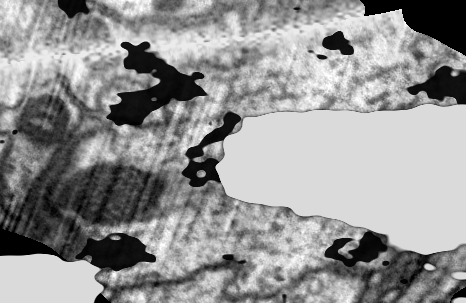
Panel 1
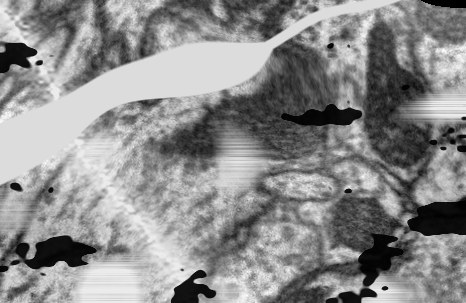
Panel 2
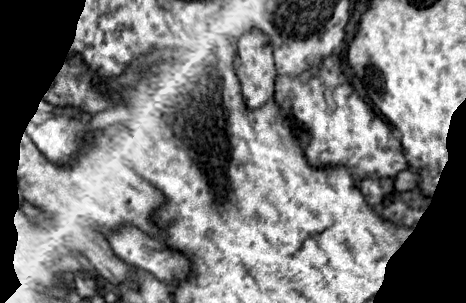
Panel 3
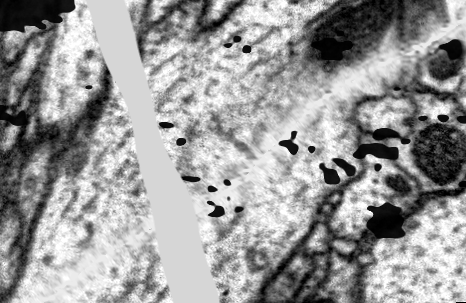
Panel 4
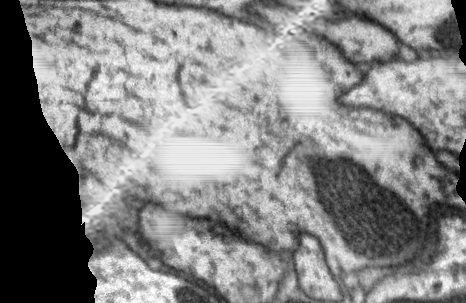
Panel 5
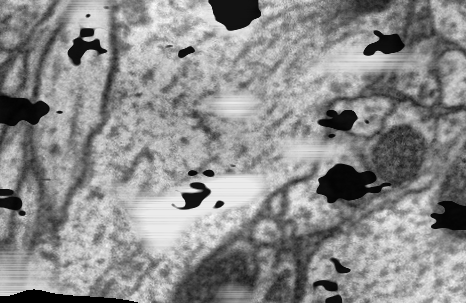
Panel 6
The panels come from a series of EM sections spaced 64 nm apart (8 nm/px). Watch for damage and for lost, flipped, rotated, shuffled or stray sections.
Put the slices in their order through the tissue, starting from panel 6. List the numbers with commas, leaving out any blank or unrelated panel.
6, 4, 1, 5, 2, 3

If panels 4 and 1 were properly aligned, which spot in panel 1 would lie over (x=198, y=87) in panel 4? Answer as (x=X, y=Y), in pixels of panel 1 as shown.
(x=250, y=224)

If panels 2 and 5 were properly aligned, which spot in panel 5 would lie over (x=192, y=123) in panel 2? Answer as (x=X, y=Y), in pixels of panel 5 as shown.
(x=324, y=147)

